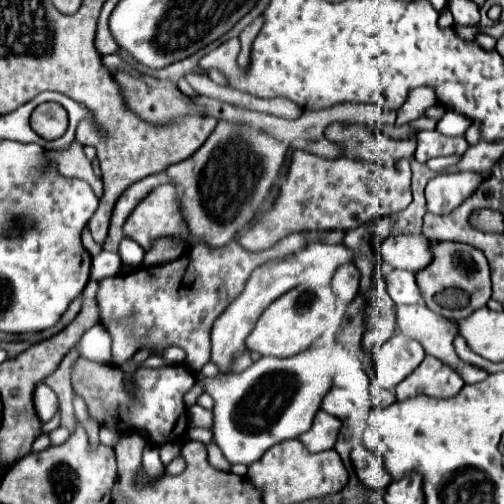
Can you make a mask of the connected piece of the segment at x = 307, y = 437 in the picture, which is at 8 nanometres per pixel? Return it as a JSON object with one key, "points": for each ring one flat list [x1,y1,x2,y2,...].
{"points":[[318,410,316,416,314,416,314,422,312,422,312,428,310,428,308,432,304,432,298,440,300,440,310,452,330,450,330,448,334,448,334,444,336,444,340,426,342,426,342,422,340,422,336,416,324,412,324,410]]}

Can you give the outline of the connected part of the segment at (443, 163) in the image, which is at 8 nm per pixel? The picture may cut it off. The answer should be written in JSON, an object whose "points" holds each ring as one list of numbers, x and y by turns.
{"points":[[456,156,456,158,432,158,432,160,428,160,426,162,426,166,430,168,430,170,434,170,434,172,442,172,442,170,446,170,448,166,452,166,452,164,456,164,460,160,460,156]]}

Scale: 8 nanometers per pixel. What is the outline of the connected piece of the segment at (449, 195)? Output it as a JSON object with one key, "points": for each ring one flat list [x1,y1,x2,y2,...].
{"points":[[446,172,432,178,426,186,428,210,434,214,444,214,454,210,464,198,472,196,484,176,480,172]]}

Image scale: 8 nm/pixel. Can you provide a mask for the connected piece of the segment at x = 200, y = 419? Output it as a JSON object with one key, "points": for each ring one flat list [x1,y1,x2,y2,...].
{"points":[[194,404,192,408,188,408,188,416,190,416,190,426,212,430,212,424,214,424,212,410,204,410,198,404]]}

